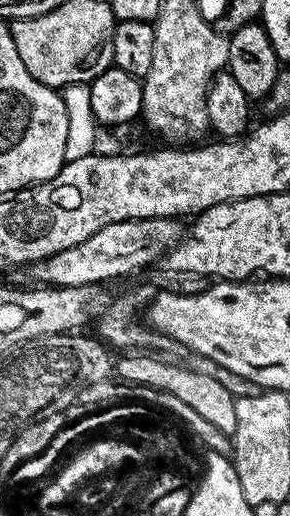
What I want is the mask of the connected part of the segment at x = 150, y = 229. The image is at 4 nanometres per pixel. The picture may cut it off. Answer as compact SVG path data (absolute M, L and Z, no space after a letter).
M140 218L112 222L86 241L31 264L30 271L36 278L33 280L37 284L50 287L94 287L96 283L128 275L158 258L161 260L169 248L180 241L184 231L180 225L179 220L170 218Z

